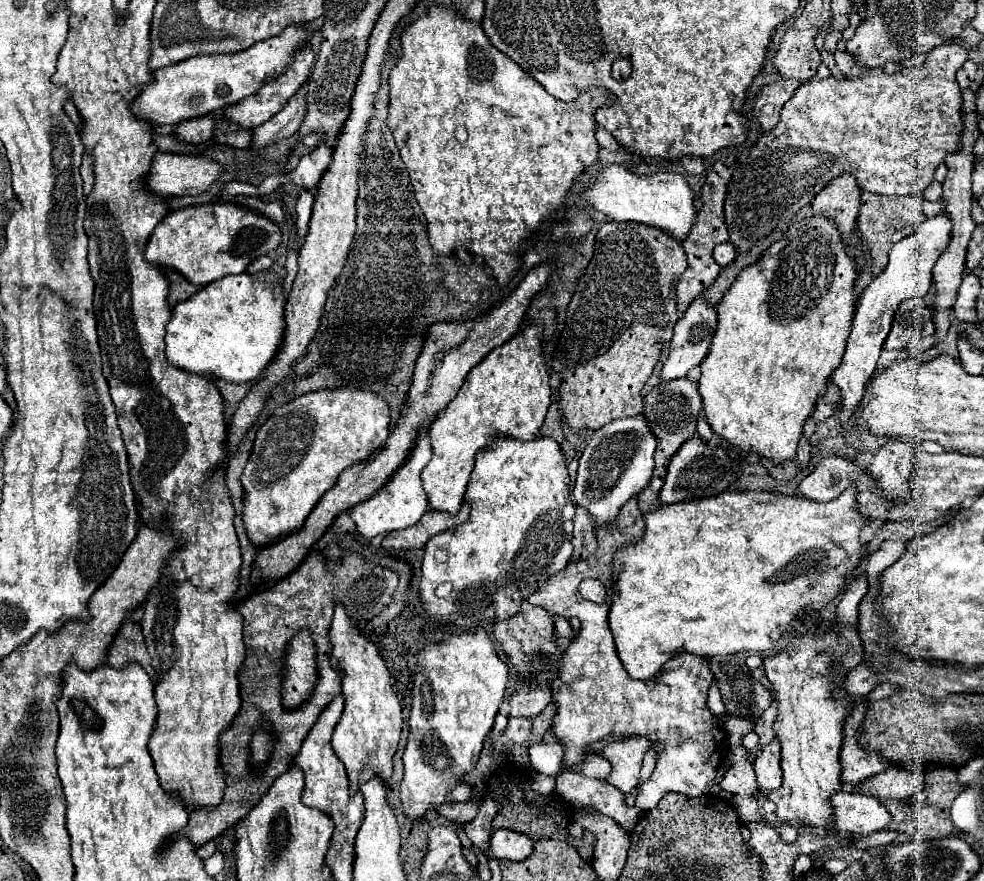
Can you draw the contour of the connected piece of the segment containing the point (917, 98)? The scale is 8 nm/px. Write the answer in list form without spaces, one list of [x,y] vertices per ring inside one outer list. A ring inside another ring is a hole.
[[[951,39],[941,43],[941,45],[949,45],[949,47],[935,47],[927,53],[927,59],[921,67],[911,67],[911,69],[901,69],[893,75],[887,75],[881,67],[873,67],[873,69],[867,69],[863,67],[859,75],[855,77],[843,77],[843,79],[837,79],[833,75],[829,75],[827,79],[819,79],[817,75],[811,77],[809,81],[805,81],[797,93],[783,105],[781,109],[781,119],[779,123],[775,125],[775,129],[771,129],[769,133],[765,133],[757,145],[749,151],[749,157],[733,171],[733,177],[727,185],[727,197],[725,197],[725,219],[727,219],[727,225],[729,225],[729,241],[739,249],[739,253],[743,251],[749,251],[753,247],[755,241],[767,237],[777,225],[781,219],[791,219],[803,205],[807,205],[815,193],[819,193],[833,177],[841,175],[841,173],[853,173],[857,177],[857,183],[861,189],[867,189],[871,193],[881,193],[881,195],[915,195],[919,191],[925,191],[927,185],[933,181],[933,175],[935,175],[935,169],[937,165],[945,159],[945,147],[949,151],[957,149],[957,141],[959,141],[959,133],[963,130],[963,101],[961,97],[961,87],[955,79],[955,73],[961,69],[961,65],[965,63],[967,59],[967,49],[963,45],[957,45],[953,43]]]

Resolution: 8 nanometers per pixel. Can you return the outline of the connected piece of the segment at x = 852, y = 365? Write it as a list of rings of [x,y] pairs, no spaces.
[[[943,209],[939,215],[925,219],[919,231],[895,243],[889,251],[889,263],[885,271],[877,279],[873,279],[873,283],[859,297],[843,361],[831,375],[831,381],[841,389],[839,411],[845,411],[845,409],[857,411],[859,401],[863,399],[863,393],[865,393],[865,383],[877,369],[877,359],[883,349],[883,341],[891,331],[893,313],[899,307],[899,303],[909,297],[927,295],[931,285],[931,269],[939,259],[939,253],[943,253],[949,247],[949,233],[951,233],[949,221],[951,217],[945,215],[945,209]]]

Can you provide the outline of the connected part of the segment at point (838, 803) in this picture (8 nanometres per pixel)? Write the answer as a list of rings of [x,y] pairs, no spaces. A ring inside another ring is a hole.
[[[839,791],[831,803],[835,807],[835,829],[839,833],[871,835],[883,831],[891,821],[885,805],[869,795]]]

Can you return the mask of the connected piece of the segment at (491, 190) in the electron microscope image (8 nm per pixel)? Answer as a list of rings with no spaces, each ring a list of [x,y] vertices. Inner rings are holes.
[[[429,5],[427,13],[423,13],[419,19],[415,19],[411,25],[407,25],[401,33],[401,49],[403,49],[403,55],[395,63],[395,67],[391,69],[391,75],[389,75],[391,105],[389,105],[387,127],[391,129],[391,133],[395,137],[395,143],[399,147],[401,159],[403,159],[407,171],[409,171],[417,203],[423,209],[423,215],[425,215],[427,225],[429,225],[427,231],[429,231],[429,241],[431,241],[433,249],[441,255],[451,253],[455,247],[465,247],[471,253],[479,253],[485,259],[485,263],[493,269],[493,275],[499,281],[499,285],[505,287],[507,281],[513,277],[513,273],[519,267],[519,253],[523,251],[523,245],[525,245],[523,237],[529,237],[543,219],[549,219],[549,217],[567,219],[567,223],[561,223],[553,229],[553,239],[583,237],[589,231],[589,215],[581,213],[581,211],[575,211],[575,209],[565,209],[563,201],[565,201],[565,195],[567,195],[577,171],[583,171],[593,161],[597,161],[599,147],[597,147],[597,141],[595,141],[593,115],[599,107],[611,105],[615,101],[613,93],[609,93],[607,89],[589,89],[587,93],[581,93],[577,99],[573,99],[569,103],[555,99],[553,95],[549,95],[545,91],[543,85],[533,81],[533,77],[529,77],[525,73],[525,69],[521,69],[513,59],[509,59],[495,45],[491,45],[489,37],[485,37],[485,31],[479,23],[467,19],[457,9],[447,7],[447,5]]]

